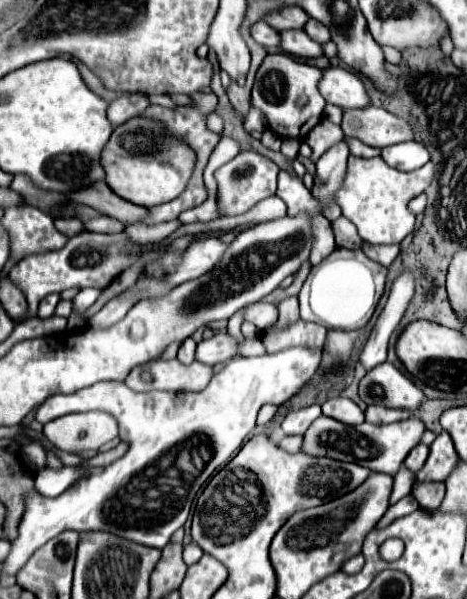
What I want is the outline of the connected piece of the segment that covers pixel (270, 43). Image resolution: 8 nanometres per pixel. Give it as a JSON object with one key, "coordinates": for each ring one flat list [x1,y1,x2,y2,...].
{"coordinates":[[265,20,257,22,253,28,251,28,251,36,263,44,265,48,279,48,279,32,275,28,271,28]]}

